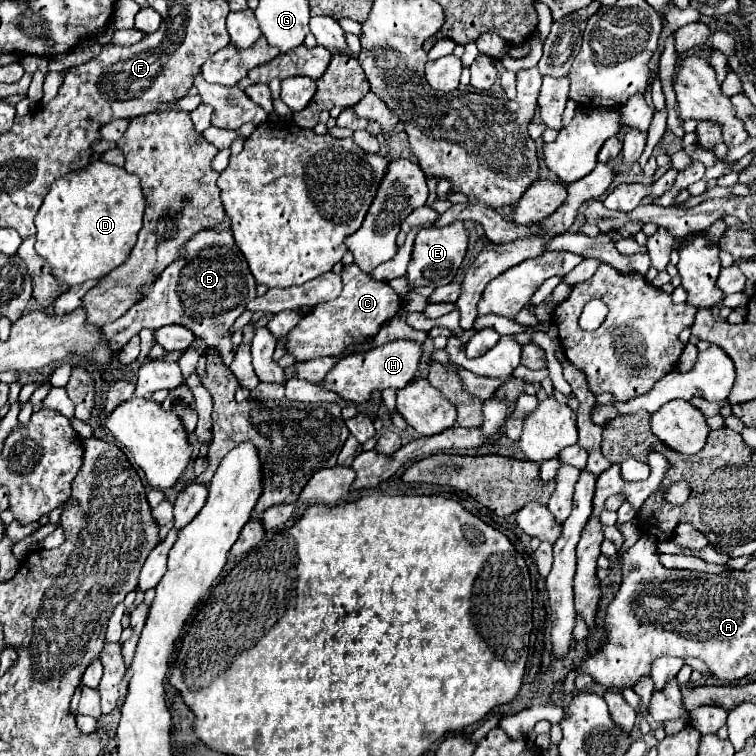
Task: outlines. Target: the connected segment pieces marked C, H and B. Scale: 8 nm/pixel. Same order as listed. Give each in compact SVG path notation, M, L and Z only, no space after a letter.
M356 263L346 265L342 271L344 289L338 299L320 303L312 309L312 313L304 315L300 323L286 337L286 349L292 351L292 357L302 363L316 357L338 355L346 349L346 345L360 343L368 337L374 337L384 323L388 323L400 305L400 297L394 289L384 281L374 281L368 273L362 273Z
M394 339L380 347L374 347L366 353L352 353L340 359L334 369L324 377L322 387L342 395L346 401L368 401L374 389L400 389L416 377L418 365L422 359L422 343L408 339Z
M214 229L196 233L182 249L180 261L174 261L164 269L162 277L156 279L146 297L132 305L120 319L102 327L110 347L124 347L142 329L158 329L176 323L188 327L196 337L204 339L208 347L216 347L222 353L224 363L230 365L234 353L228 329L242 315L246 303L256 297L256 281L244 255L238 257L238 253L230 229L224 229L222 233Z

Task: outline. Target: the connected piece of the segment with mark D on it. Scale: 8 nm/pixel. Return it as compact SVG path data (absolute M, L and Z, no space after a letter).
M104 161L72 171L54 181L36 215L36 253L50 265L58 283L82 285L100 279L130 255L142 229L144 195L140 179Z

